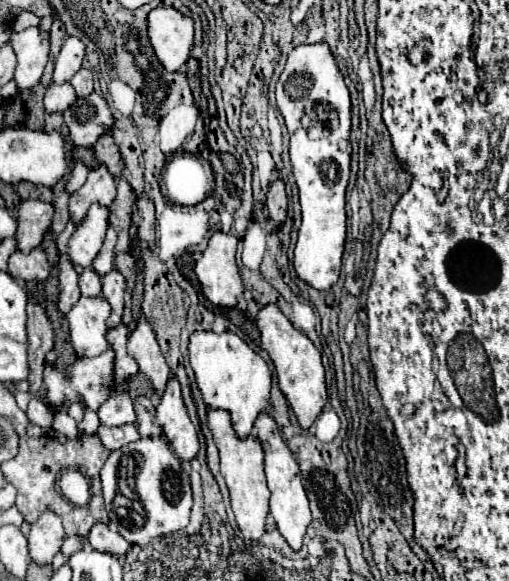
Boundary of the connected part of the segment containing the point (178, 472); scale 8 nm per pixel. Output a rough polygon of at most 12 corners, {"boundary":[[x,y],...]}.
{"boundary":[[162,438],[100,470],[110,528],[130,544],[186,528],[192,490]]}

